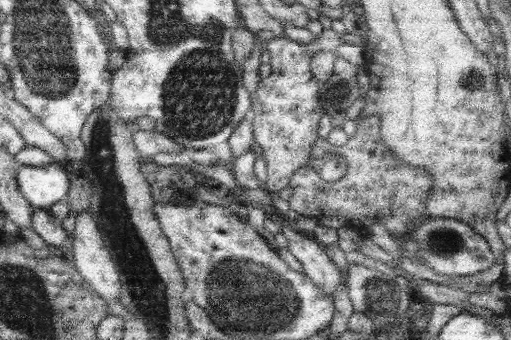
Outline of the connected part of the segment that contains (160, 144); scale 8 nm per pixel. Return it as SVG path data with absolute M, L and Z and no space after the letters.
M135 127L132 139L137 152L143 160L151 161L158 153L178 154L184 151L182 145L178 145L170 137L155 130L145 131Z

